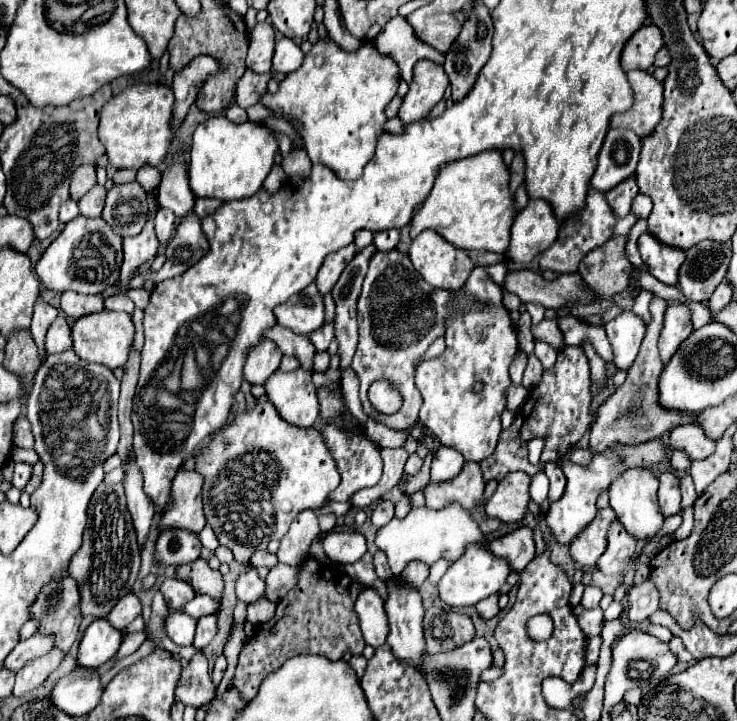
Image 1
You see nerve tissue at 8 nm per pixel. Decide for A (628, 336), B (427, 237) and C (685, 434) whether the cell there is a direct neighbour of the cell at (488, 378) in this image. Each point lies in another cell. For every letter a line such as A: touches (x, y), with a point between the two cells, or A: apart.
A: apart
B: touches (467, 276)
C: apart

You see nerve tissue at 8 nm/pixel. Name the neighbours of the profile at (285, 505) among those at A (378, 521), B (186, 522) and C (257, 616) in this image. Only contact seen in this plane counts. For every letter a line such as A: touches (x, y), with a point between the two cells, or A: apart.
A: apart
B: touches (202, 495)
C: apart

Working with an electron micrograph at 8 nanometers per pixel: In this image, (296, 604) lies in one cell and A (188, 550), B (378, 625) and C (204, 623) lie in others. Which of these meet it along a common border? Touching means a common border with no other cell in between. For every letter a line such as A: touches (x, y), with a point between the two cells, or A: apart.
A: apart
B: touches (357, 616)
C: apart

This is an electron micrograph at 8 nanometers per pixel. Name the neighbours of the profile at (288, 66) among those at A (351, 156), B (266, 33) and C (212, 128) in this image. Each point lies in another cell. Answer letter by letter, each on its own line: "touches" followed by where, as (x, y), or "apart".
A: touches (297, 68)
B: touches (273, 53)
C: apart

